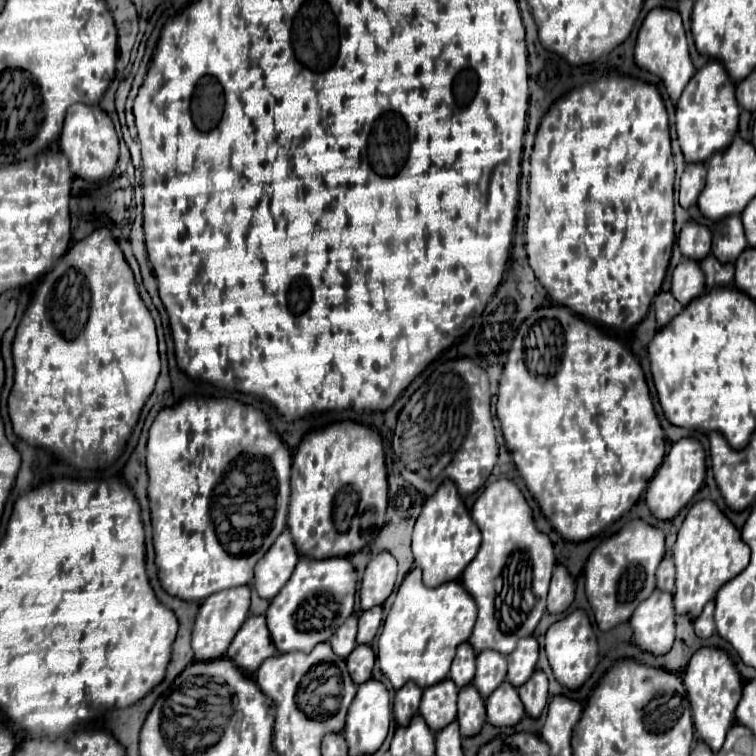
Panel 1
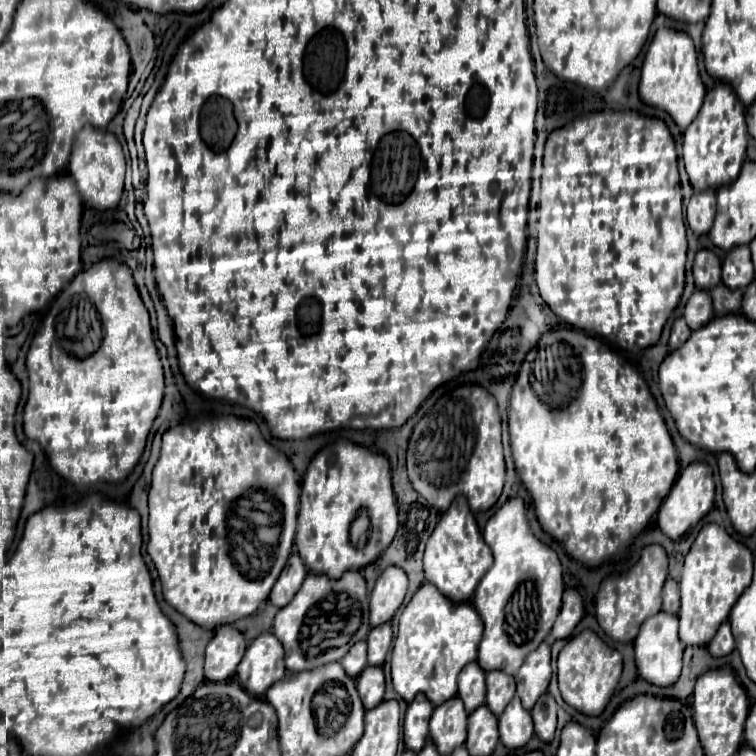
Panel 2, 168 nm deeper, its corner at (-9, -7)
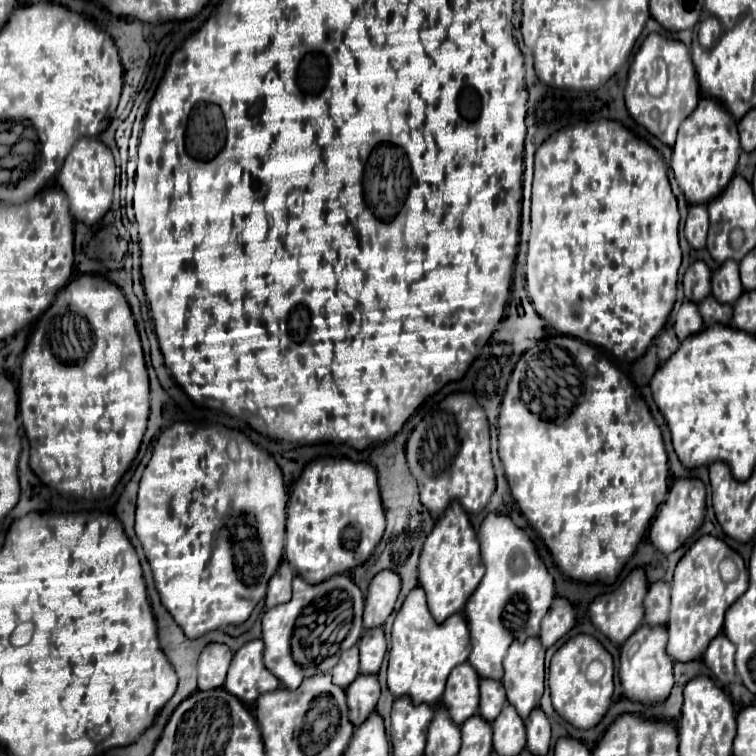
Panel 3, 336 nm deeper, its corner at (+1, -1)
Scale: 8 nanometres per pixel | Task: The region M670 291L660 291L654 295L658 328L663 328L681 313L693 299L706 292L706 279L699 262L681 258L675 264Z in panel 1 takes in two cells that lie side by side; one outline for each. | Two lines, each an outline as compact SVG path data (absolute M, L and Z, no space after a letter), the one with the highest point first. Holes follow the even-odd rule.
M681 258L674 268L671 293L677 302L687 306L693 299L706 292L705 274L699 262L688 258Z
M671 290L660 291L654 295L653 306L656 311L658 328L663 328L665 325L668 325L684 308L684 305L681 305L681 303L677 302L677 299L674 299Z

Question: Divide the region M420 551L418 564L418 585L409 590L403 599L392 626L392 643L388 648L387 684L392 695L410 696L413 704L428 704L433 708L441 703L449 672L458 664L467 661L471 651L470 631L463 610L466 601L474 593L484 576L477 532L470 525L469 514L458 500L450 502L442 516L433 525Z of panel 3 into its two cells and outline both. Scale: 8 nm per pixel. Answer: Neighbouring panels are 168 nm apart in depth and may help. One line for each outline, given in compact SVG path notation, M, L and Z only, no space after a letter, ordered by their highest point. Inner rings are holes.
M458 500L450 502L427 536L420 551L417 581L426 591L432 617L442 623L453 613L463 613L466 601L480 584L485 569L481 562L477 532L470 525L469 514Z
M415 586L403 599L392 626L392 643L388 648L387 684L392 695L410 696L413 704L428 704L433 708L441 703L449 672L467 661L471 651L470 631L463 613L453 613L439 623L427 606L426 591Z

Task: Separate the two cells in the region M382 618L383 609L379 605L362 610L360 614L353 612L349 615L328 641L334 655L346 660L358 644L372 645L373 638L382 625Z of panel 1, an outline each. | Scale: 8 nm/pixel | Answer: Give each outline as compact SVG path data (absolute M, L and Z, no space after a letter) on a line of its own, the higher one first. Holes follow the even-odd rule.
M373 606L369 610L362 610L358 614L357 644L372 645L373 638L383 622L383 609L381 606Z
M353 612L347 619L337 627L333 633L332 638L329 639L330 646L334 655L338 658L346 660L349 654L352 654L353 649L358 644L356 643L356 636L358 632L358 614Z

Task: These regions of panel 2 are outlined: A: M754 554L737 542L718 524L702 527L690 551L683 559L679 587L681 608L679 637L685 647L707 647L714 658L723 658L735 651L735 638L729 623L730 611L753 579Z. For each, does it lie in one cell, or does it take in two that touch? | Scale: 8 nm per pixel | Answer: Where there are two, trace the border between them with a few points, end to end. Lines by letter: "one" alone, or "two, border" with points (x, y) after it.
A: two, border (728, 621), (726, 620), (717, 629), (707, 647)

